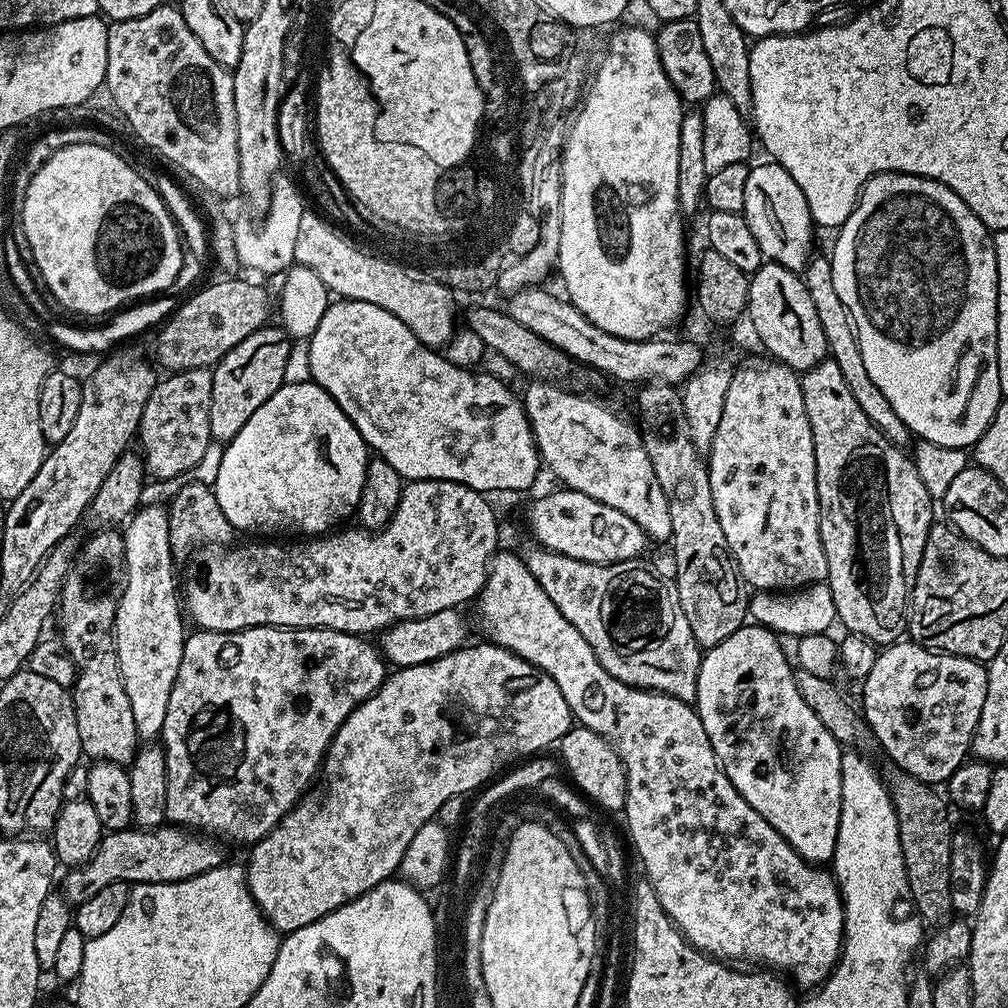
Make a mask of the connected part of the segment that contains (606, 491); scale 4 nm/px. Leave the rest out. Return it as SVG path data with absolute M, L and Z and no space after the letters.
M532 382L522 392L524 411L528 413L528 421L536 439L536 451L540 454L543 467L548 468L561 481L565 488L573 488L576 492L586 494L606 506L614 506L614 510L622 510L626 518L634 518L649 541L671 541L672 523L668 499L658 486L658 478L654 478L654 466L650 462L648 452L644 448L644 439L639 431L634 430L616 412L611 412L600 400L592 396L579 396L576 392L563 392L563 387L552 382Z

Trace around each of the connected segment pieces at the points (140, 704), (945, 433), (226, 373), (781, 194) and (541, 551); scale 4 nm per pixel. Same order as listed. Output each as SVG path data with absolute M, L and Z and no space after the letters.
M156 504L141 507L132 513L122 535L128 581L118 602L116 653L138 734L141 741L152 742L164 730L166 705L170 703L170 690L178 678L186 639L182 596L178 584L176 588L176 572L172 569L174 557L170 550L167 507L159 508Z
M883 172L865 182L850 218L846 218L835 236L836 245L830 251L834 290L838 290L838 298L842 298L842 306L846 306L848 317L852 319L856 341L862 350L862 362L870 378L874 378L874 386L890 398L890 406L894 406L898 418L902 418L913 437L946 448L971 449L982 438L986 426L990 426L1002 399L998 378L998 262L990 229L977 218L974 210L970 210L970 206L966 206L966 202L962 202L962 198L958 198L958 194L954 194L954 190L944 184L929 180L927 176Z
M263 326L238 342L212 368L214 391L210 394L210 434L216 442L233 440L250 422L250 414L262 406L285 384L287 359L290 358L294 340L283 327Z
M767 162L768 164L752 164L746 178L746 202L742 215L758 238L758 246L762 250L765 261L781 264L799 273L807 265L813 255L812 232L814 225L810 206L806 202L806 194L786 174L786 170L780 164Z
M532 546L528 553L523 553L522 559L524 565L530 570L530 574L534 574L534 578L538 578L538 586L542 586L542 590L546 590L546 594L550 594L550 602L554 602L554 606L558 606L558 610L562 610L562 614L578 630L578 634L582 634L582 638L586 638L586 642L590 642L598 662L602 662L602 666L611 676L618 678L623 684L628 684L631 688L646 688L649 692L664 692L666 695L679 700L695 701L702 649L696 643L694 634L690 630L690 622L686 622L686 614L682 614L678 594L669 585L667 588L654 573L647 572L644 568L632 568L636 566L631 563L591 564L590 562L582 562L578 558L566 558L560 552L552 552L549 548L539 546Z

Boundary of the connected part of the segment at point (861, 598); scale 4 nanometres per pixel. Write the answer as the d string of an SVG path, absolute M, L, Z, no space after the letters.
M825 358L808 369L800 376L802 386L802 398L806 406L808 421L812 427L814 438L814 454L816 455L816 485L818 486L818 502L820 503L820 533L822 534L822 546L826 550L826 562L828 563L828 579L826 581L829 590L834 594L834 606L836 607L837 621L848 627L847 631L853 636L864 636L877 646L895 644L905 635L906 621L908 618L908 605L912 598L912 587L918 574L918 566L922 562L922 550L926 546L928 531L932 528L934 517L932 517L932 505L934 500L928 495L922 478L916 472L913 461L903 456L897 445L891 444L885 436L862 414L862 406L850 394L850 386L846 386L846 378L842 378L842 370L838 370L838 362Z

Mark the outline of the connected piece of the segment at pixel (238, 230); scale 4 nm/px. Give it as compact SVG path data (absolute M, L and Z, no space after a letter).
M284 174L277 175L272 181L272 193L270 194L270 206L263 213L261 224L255 224L252 220L236 220L234 224L234 248L238 250L240 268L249 268L252 272L265 272L272 276L275 272L284 274L291 266L296 264L294 258L294 245L298 238L298 225L302 214L306 210L305 197L298 187L295 179L287 180Z

